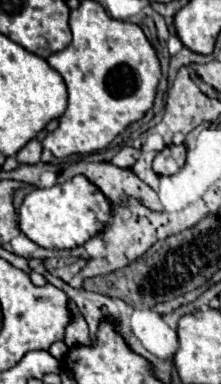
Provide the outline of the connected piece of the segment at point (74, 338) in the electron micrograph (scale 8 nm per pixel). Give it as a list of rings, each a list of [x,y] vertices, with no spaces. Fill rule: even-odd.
[[[68,300],[68,308],[72,312],[72,320],[64,332],[64,342],[74,348],[74,346],[88,346],[90,344],[90,336],[88,336],[88,324],[84,320],[84,316],[80,316],[76,304],[72,304]]]

